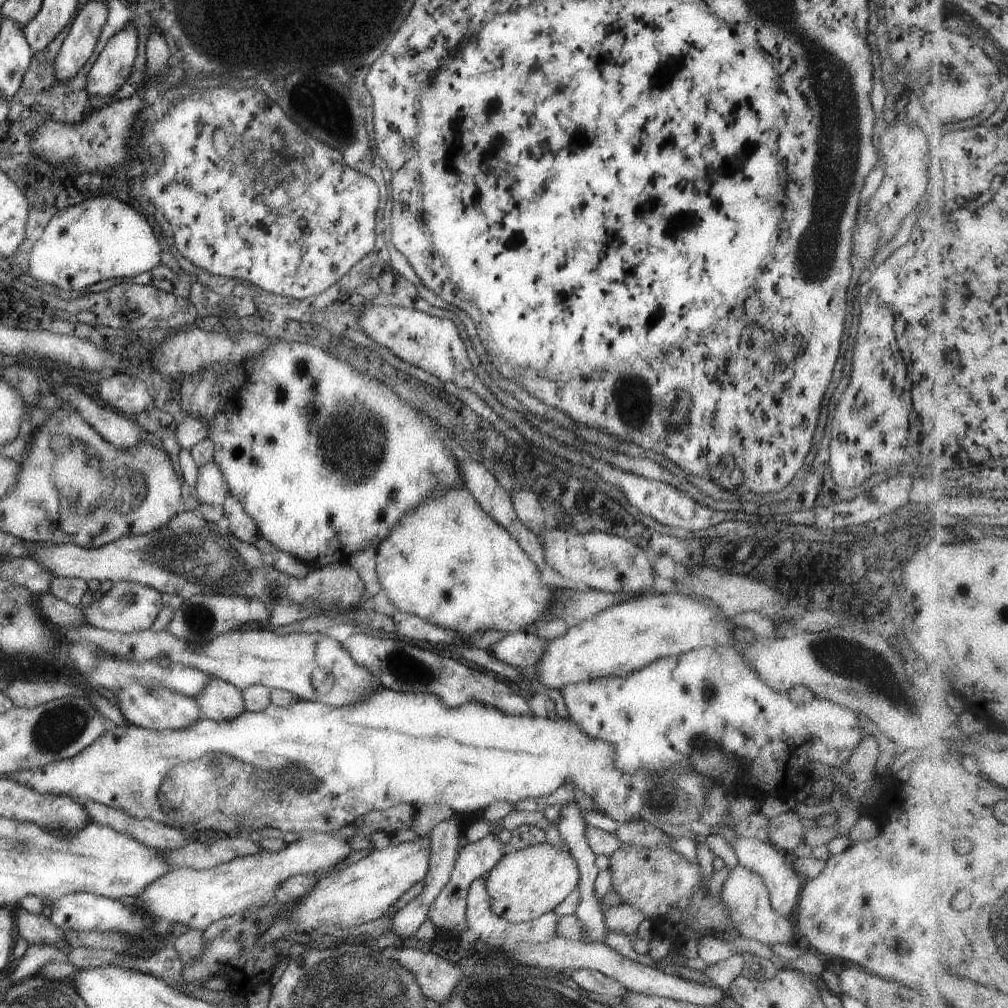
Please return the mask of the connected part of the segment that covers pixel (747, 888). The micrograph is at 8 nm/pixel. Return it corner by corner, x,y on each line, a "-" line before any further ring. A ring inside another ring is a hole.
739,864
735,865
722,882
720,898
725,903
737,934
748,939
758,940
767,946
787,943
792,938
792,923
787,920
788,917
779,916
771,908
767,887
764,886
762,878
751,869

